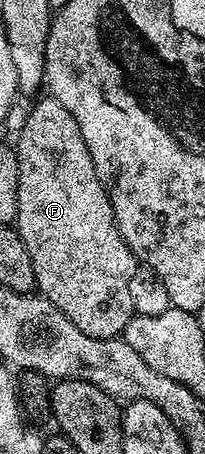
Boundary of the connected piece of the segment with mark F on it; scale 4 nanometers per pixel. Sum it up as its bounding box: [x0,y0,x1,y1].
[16,94,136,340]

